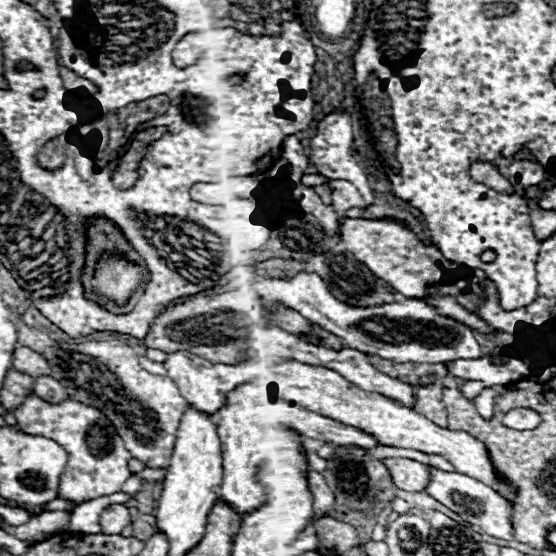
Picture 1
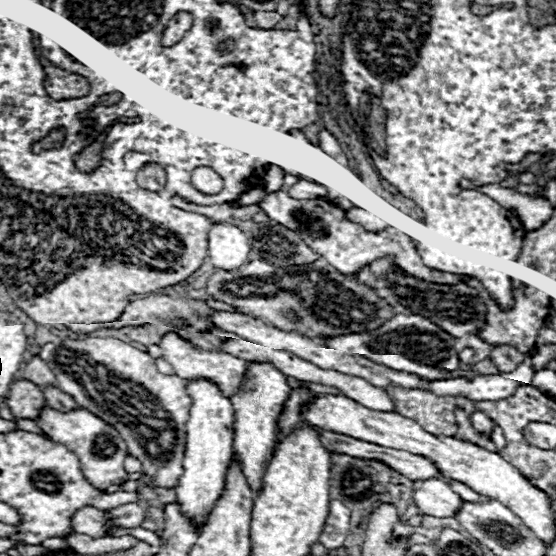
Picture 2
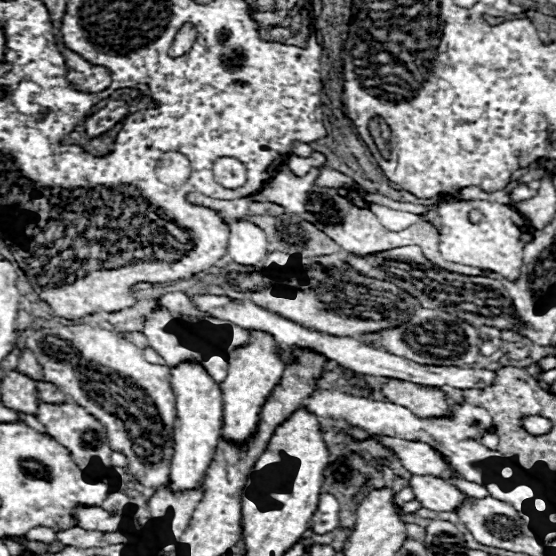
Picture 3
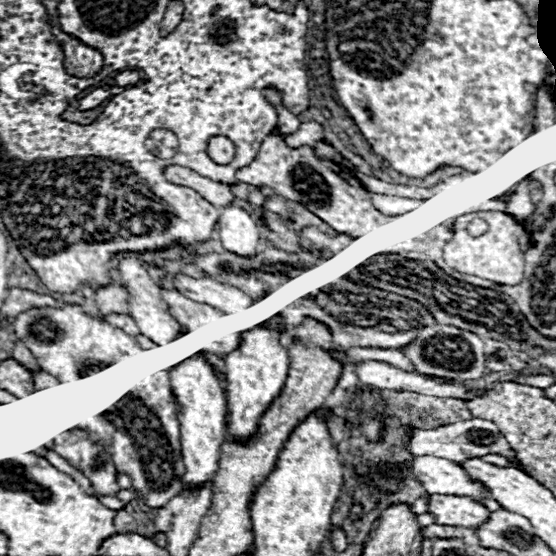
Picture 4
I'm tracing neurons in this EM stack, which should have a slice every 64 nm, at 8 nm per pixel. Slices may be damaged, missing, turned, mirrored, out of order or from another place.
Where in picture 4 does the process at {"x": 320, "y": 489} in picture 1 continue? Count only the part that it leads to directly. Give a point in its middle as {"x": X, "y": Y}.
{"x": 339, "y": 543}

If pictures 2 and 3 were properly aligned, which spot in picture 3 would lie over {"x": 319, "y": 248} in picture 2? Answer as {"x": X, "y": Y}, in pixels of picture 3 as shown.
{"x": 339, "y": 241}

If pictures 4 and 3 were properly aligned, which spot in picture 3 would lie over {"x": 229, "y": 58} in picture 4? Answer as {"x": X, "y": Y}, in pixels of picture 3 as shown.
{"x": 240, "y": 84}

